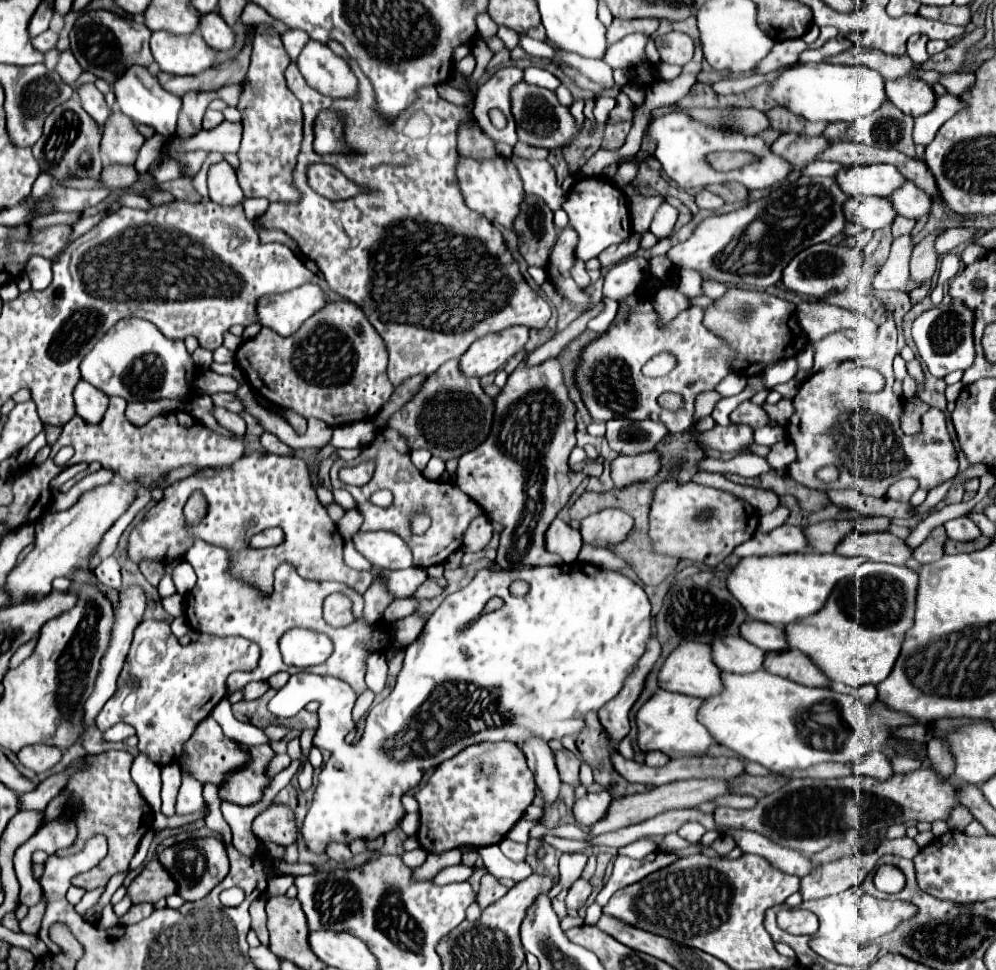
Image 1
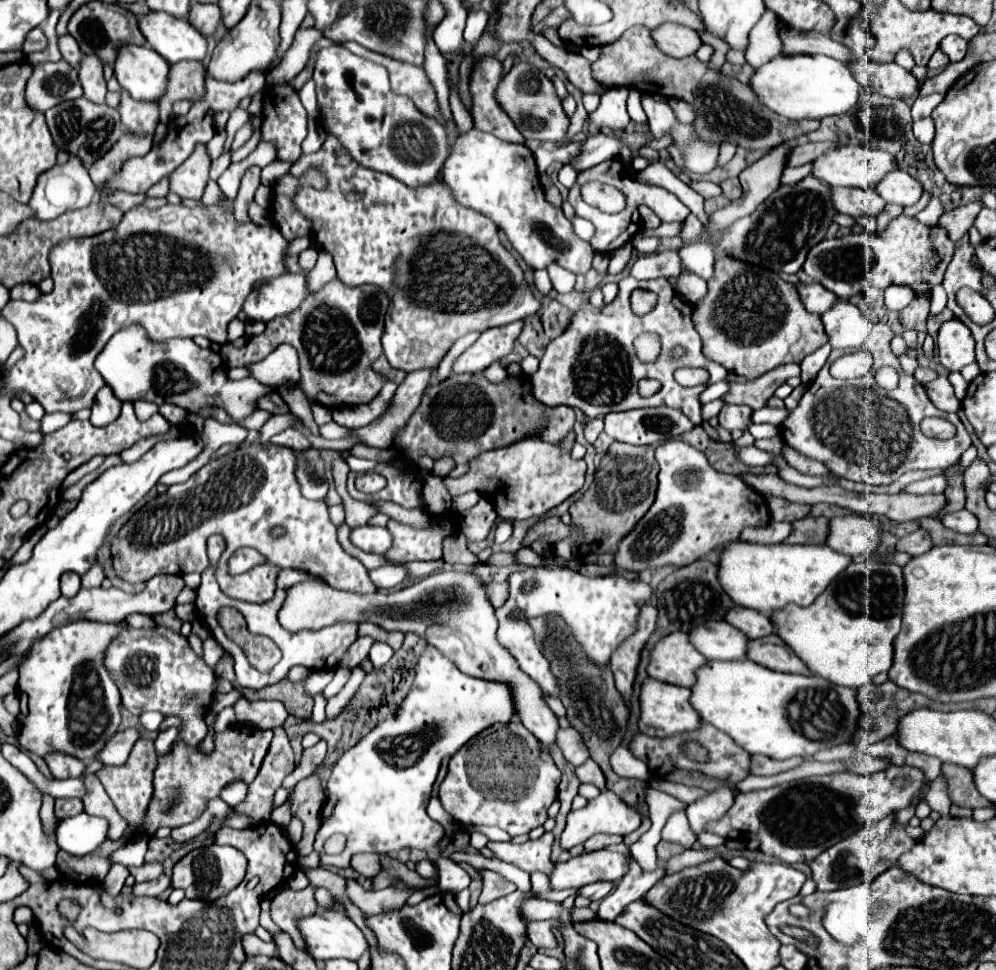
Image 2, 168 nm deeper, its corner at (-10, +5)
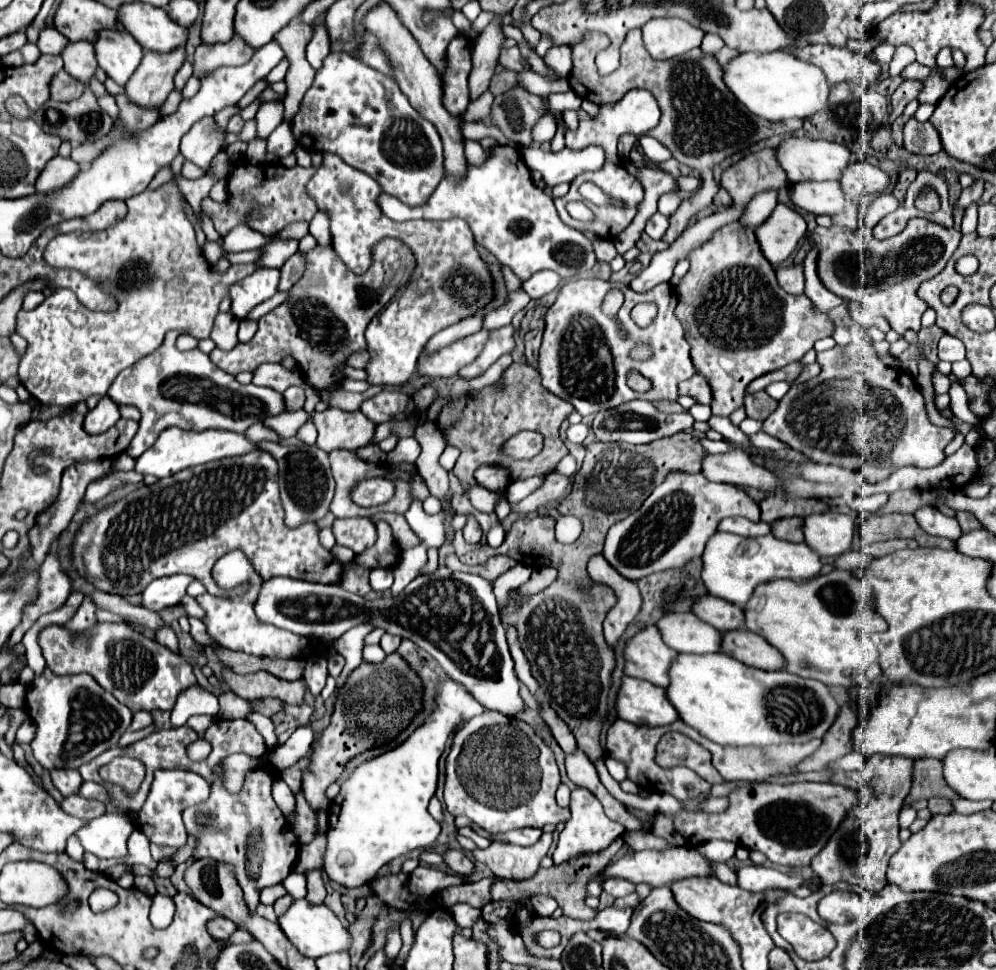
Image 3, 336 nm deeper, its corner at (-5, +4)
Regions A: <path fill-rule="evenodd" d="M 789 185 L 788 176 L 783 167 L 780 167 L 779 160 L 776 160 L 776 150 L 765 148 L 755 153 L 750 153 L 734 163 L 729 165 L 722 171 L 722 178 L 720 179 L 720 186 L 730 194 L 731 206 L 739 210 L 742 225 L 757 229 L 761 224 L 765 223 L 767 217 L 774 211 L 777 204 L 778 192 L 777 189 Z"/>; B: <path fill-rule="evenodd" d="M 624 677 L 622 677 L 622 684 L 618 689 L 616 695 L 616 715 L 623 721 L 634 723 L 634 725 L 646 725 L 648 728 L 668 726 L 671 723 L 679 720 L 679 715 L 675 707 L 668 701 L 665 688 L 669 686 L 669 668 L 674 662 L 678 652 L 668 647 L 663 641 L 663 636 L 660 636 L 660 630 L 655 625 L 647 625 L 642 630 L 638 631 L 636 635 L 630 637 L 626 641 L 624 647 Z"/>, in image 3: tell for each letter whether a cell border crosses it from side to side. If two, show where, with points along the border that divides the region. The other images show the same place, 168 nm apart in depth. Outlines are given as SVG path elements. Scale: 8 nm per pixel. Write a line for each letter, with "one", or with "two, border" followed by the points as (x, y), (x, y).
A: two, border (776, 190), (769, 189), (758, 192), (749, 201), (741, 215)
B: two, border (624, 676), (642, 678), (664, 688)

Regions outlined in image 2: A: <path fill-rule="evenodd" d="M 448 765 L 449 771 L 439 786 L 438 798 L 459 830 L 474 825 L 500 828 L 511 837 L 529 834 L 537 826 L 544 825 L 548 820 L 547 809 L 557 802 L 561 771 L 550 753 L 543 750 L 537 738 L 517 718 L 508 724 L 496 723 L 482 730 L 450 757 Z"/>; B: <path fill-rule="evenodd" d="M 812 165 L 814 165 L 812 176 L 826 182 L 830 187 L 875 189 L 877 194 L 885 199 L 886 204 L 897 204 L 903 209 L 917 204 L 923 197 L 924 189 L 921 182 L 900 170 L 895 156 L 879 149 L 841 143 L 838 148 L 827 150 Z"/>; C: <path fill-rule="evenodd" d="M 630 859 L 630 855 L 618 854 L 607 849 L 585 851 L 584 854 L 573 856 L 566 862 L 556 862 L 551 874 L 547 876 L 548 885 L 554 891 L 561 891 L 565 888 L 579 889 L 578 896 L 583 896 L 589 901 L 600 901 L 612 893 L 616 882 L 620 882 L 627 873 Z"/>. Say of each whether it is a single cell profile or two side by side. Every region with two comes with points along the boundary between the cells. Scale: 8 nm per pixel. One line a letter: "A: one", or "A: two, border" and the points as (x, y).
A: one
B: two, border (898, 169), (890, 170), (874, 188)
C: two, border (615, 883), (613, 881), (597, 880), (577, 888)

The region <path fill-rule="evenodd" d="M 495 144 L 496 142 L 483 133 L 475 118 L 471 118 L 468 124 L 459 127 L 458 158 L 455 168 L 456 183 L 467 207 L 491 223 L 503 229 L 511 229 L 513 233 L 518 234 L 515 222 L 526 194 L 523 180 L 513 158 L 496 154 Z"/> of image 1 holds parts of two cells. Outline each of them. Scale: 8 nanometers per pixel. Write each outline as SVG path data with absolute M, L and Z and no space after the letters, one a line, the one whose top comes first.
M471 118L468 124L459 127L457 135L458 155L475 159L489 159L496 154L495 144L496 142L483 133L475 118Z
M498 154L489 159L475 159L458 155L455 176L460 195L462 195L467 207L491 223L503 229L511 229L513 233L518 234L515 222L526 192L520 171L513 158L502 157Z

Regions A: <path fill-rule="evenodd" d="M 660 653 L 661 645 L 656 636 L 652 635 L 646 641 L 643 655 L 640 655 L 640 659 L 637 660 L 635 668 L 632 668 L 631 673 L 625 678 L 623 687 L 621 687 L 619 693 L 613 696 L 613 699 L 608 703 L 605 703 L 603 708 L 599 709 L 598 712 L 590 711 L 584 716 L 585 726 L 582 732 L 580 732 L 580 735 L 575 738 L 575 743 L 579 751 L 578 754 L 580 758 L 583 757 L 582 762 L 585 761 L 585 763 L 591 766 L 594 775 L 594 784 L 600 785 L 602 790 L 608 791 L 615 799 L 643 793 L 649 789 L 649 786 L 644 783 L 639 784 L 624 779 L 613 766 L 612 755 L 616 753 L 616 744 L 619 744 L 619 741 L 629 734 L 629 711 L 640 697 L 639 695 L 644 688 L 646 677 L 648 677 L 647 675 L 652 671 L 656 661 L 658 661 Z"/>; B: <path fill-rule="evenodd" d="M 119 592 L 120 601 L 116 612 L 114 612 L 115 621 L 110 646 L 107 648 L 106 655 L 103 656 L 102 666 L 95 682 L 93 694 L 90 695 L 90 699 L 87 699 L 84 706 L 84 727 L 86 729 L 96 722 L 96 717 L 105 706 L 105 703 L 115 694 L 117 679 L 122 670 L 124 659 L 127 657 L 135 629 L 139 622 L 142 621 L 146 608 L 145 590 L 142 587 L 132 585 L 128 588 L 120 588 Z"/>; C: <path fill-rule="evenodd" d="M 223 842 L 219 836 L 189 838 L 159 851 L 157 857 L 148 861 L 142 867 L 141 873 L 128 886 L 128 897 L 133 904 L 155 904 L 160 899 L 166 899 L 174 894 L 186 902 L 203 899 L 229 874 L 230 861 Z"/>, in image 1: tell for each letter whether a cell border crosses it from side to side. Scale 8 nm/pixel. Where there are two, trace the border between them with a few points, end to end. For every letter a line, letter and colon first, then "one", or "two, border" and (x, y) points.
A: two, border (598, 712), (597, 715), (602, 727), (607, 735), (616, 743)
B: one
C: two, border (157, 857), (158, 862), (174, 881), (176, 893)

